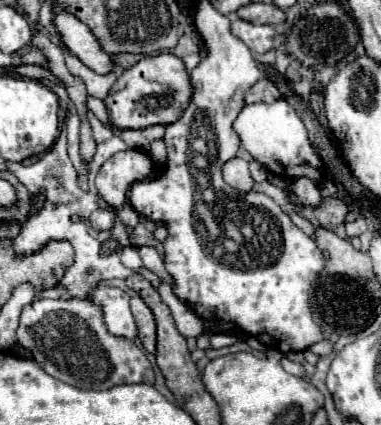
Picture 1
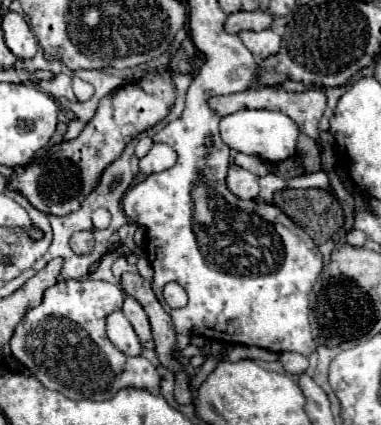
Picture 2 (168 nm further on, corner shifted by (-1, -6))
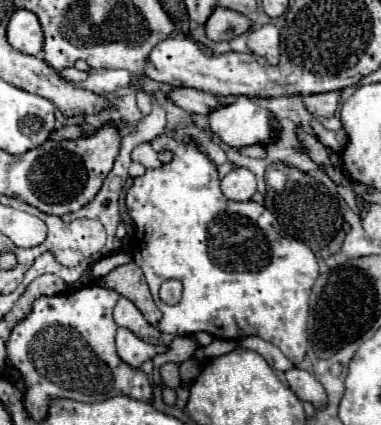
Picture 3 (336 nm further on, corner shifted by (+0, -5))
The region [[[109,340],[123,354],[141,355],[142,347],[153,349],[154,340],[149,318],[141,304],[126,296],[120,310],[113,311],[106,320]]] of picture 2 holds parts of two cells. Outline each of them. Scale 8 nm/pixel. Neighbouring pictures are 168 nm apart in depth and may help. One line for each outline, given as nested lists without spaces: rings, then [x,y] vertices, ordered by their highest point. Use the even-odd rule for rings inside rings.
[[[126,296],[120,309],[131,323],[131,326],[133,326],[133,330],[137,333],[137,337],[139,337],[142,347],[153,349],[154,340],[149,318],[147,317],[145,310],[141,307],[141,304],[139,304],[135,298]]]
[[[121,309],[113,311],[108,316],[106,331],[109,340],[117,350],[132,357],[141,355],[142,345],[139,337],[137,337],[137,333],[133,330],[133,326],[121,312]]]

